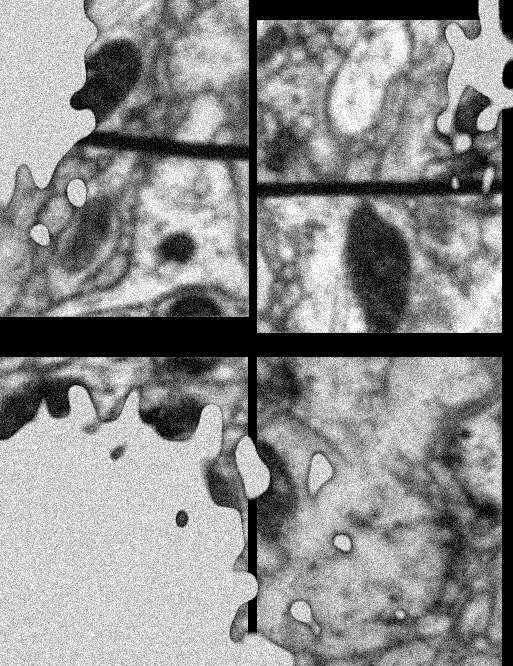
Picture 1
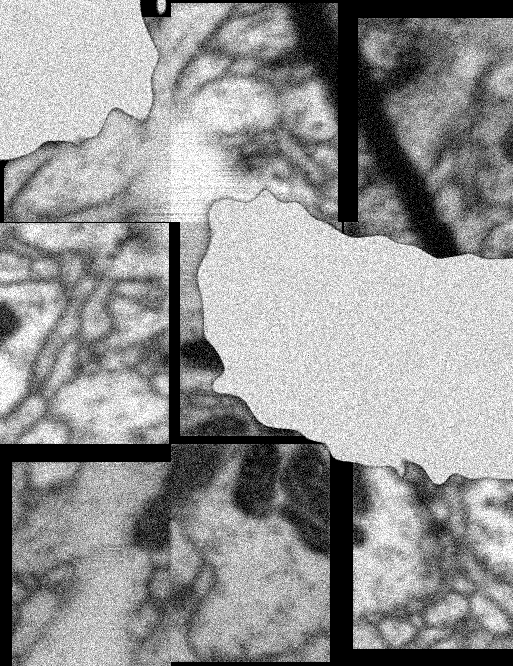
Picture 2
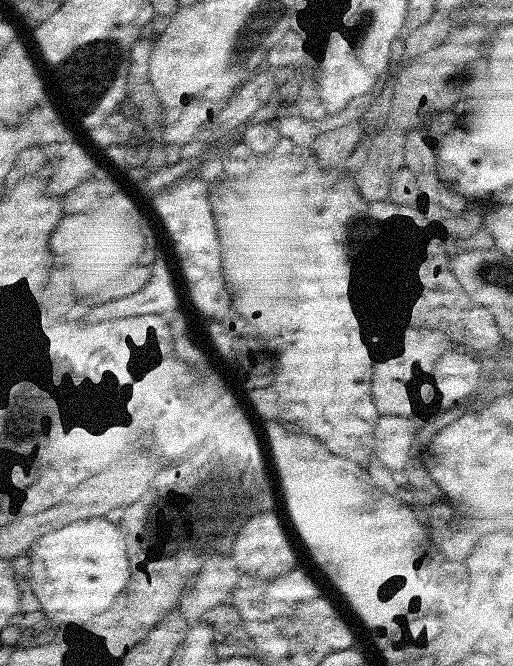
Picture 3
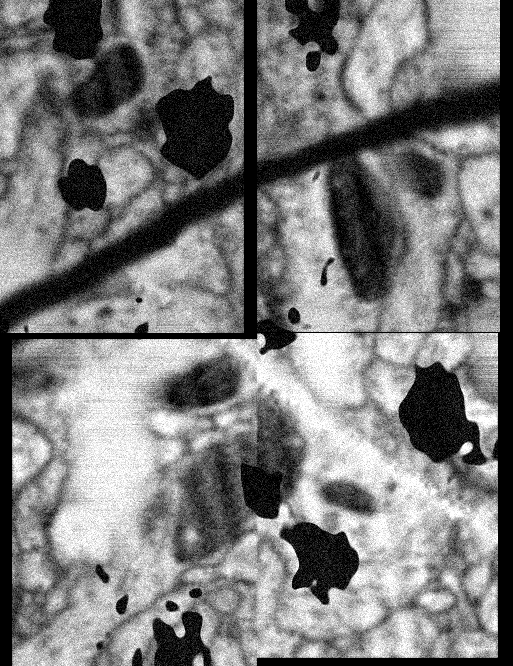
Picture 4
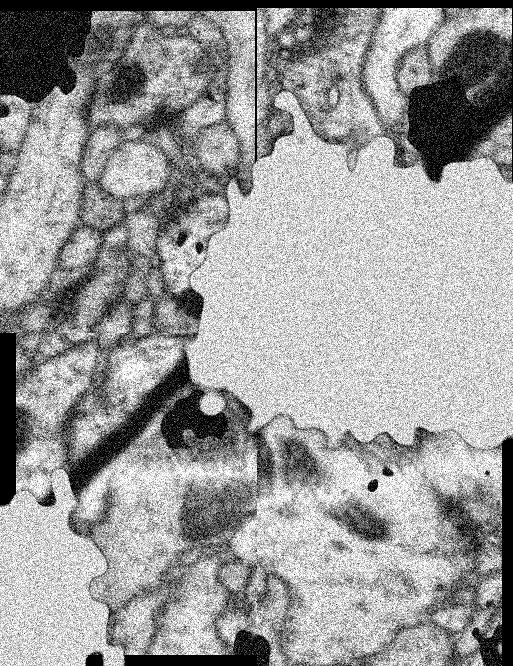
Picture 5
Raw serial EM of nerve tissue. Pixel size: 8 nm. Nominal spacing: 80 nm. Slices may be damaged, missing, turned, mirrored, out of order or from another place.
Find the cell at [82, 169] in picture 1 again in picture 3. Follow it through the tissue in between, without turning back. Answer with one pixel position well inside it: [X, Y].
[88, 197]

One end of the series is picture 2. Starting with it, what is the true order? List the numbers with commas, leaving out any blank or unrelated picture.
2, 5, 4, 1, 3

